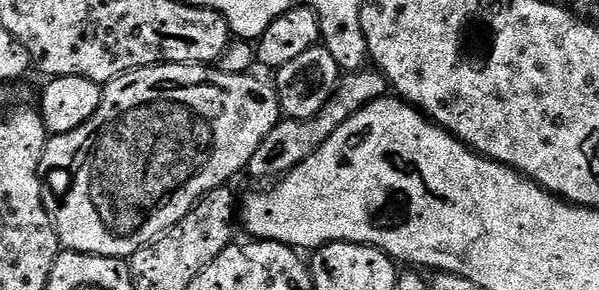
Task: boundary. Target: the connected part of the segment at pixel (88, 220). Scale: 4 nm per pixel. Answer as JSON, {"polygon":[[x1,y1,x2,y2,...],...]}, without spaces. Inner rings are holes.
{"polygon":[[152,65,146,69,133,69,130,73,125,73,122,77,116,77,104,86,99,103,99,111,70,133,58,133,50,136,45,142,43,159,41,165,37,168,37,173,41,177,43,186,41,198,45,204,45,210,49,212,49,217,53,221,53,226,57,232,57,238,61,240,62,246,66,250,75,253,90,253,100,257,119,257,128,259,133,254,147,247,157,238,164,235,183,215,192,211,197,202,202,197,207,196,213,189,220,189,230,184,236,173,244,174,251,163,251,155,255,155,259,143,271,135,271,131,277,126,278,121,282,120,283,102,279,96,278,90,272,84,269,85,259,78,253,77,249,73,243,75,227,75,221,69,207,65]]}

